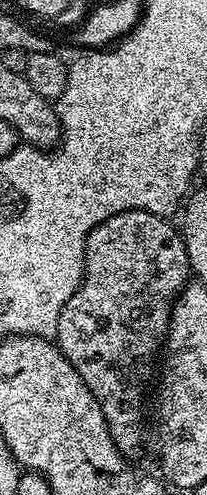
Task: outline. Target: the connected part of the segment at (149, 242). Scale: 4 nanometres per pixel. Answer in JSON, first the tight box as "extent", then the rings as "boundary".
{"extent":[56,210,191,456],"boundary":[[[143,210],[120,212],[108,220],[97,223],[93,232],[86,238],[86,268],[82,272],[82,282],[78,285],[78,290],[70,297],[68,304],[64,304],[64,308],[60,312],[56,345],[63,356],[76,368],[76,372],[80,372],[80,376],[84,380],[84,384],[88,384],[92,396],[96,396],[96,400],[100,404],[100,412],[104,412],[104,420],[108,424],[108,432],[112,436],[116,448],[127,456],[133,456],[142,446],[142,400],[144,398],[142,386],[150,378],[150,365],[154,362],[154,354],[157,350],[159,353],[163,340],[168,333],[173,302],[185,289],[191,274],[190,261],[186,251],[186,240],[176,229],[175,223],[173,226],[170,220],[167,220],[161,214],[149,214]]]}

